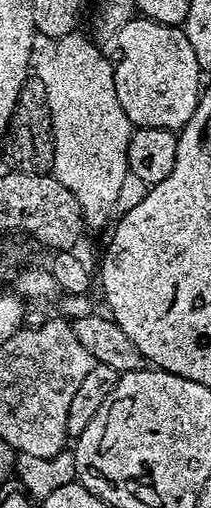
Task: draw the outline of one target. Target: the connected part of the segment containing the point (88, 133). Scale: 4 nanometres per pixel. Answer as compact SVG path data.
M79 31L55 38L37 35L32 41L30 68L46 90L48 116L52 119L51 175L74 196L80 207L83 227L88 229L102 227L113 211L122 180L129 174L126 150L134 126L126 118L114 90L113 61L108 61L87 35L80 35Z

